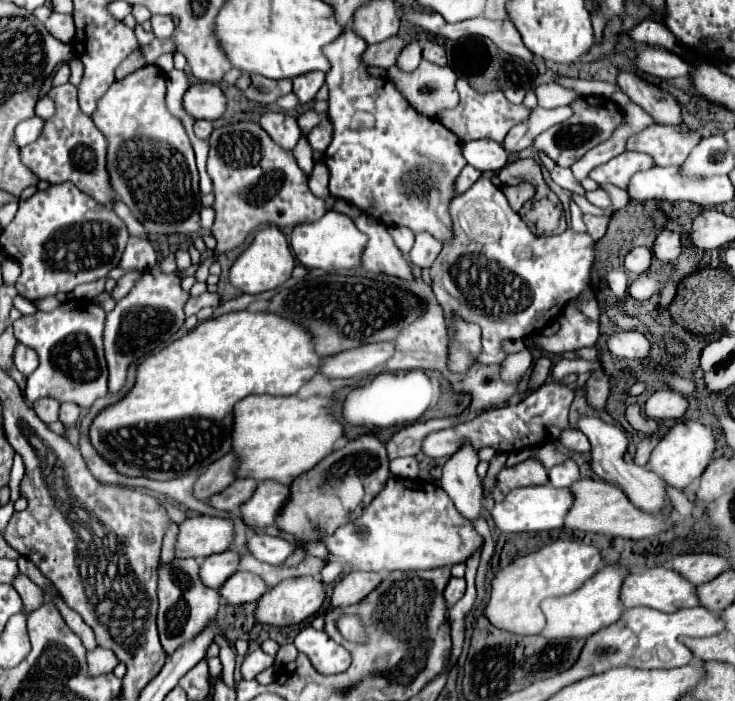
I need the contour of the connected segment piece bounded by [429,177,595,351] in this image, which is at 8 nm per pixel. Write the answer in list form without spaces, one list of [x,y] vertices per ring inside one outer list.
[[[479,177],[473,187],[455,197],[449,205],[453,217],[453,241],[443,245],[437,261],[429,269],[431,287],[437,303],[465,321],[477,323],[483,331],[483,351],[499,351],[501,339],[525,339],[541,331],[547,321],[557,319],[561,307],[583,289],[590,287],[590,273],[594,261],[595,241],[591,235],[579,235],[567,229],[553,237],[535,237],[525,221],[509,207],[505,195],[487,177]]]

